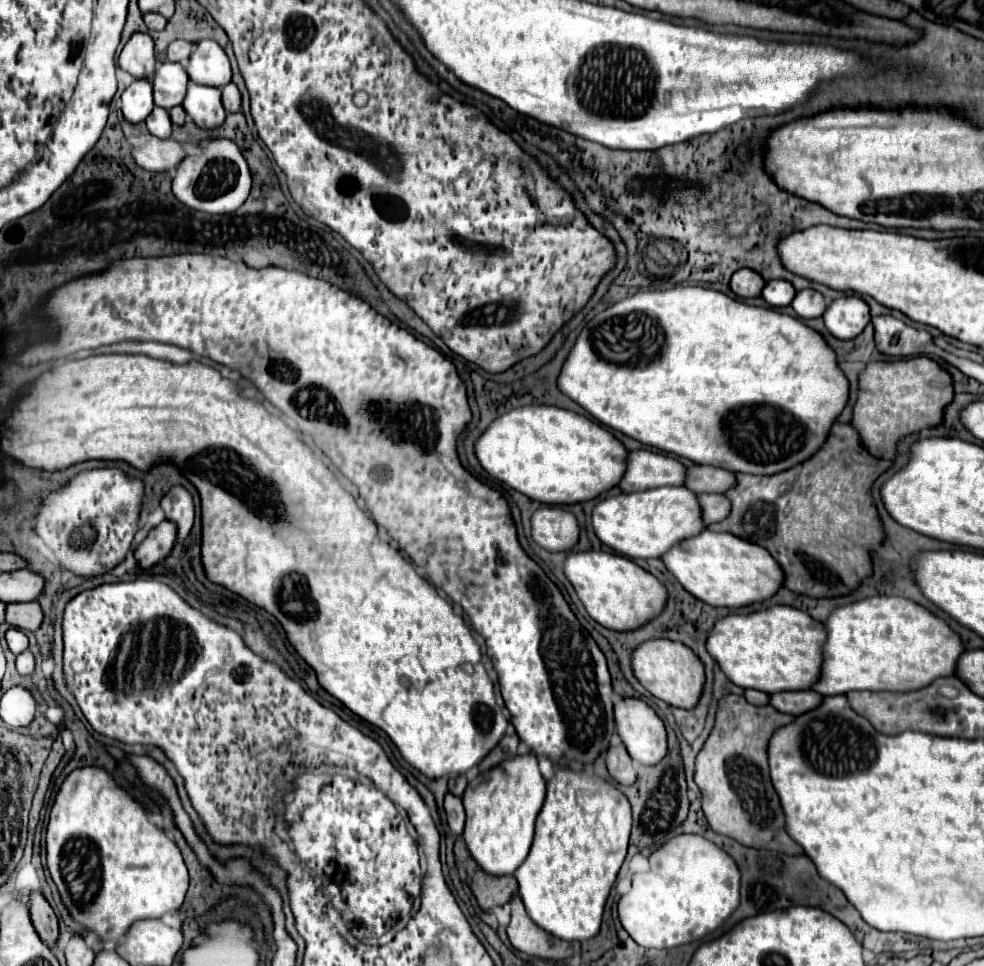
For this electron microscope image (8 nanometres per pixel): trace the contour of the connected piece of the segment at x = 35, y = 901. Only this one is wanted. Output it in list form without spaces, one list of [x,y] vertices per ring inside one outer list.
[[[34,892],[30,896],[30,914],[32,914],[32,924],[38,932],[38,936],[50,946],[56,946],[58,940],[58,918],[54,914],[54,910],[50,908],[50,904],[46,902],[46,898],[38,892]]]

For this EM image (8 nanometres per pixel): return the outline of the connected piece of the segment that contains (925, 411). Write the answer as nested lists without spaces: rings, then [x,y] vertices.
[[[916,356],[916,358],[904,358],[898,362],[870,362],[866,370],[860,374],[860,396],[854,406],[852,424],[862,436],[864,446],[868,452],[876,458],[894,460],[898,456],[896,448],[900,438],[908,434],[916,434],[920,430],[930,430],[942,424],[944,408],[954,400],[954,382],[952,376],[932,358],[928,356]]]

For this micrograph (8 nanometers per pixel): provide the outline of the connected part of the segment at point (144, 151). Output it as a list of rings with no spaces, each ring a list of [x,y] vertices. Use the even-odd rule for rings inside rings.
[[[152,138],[146,146],[132,148],[132,156],[134,156],[136,164],[146,170],[166,172],[168,168],[176,168],[184,160],[186,152],[184,152],[182,144],[176,140]]]

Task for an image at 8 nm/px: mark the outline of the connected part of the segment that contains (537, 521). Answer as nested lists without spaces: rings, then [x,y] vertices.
[[[546,506],[532,516],[532,538],[550,552],[572,550],[578,542],[580,528],[572,512],[558,506]]]

